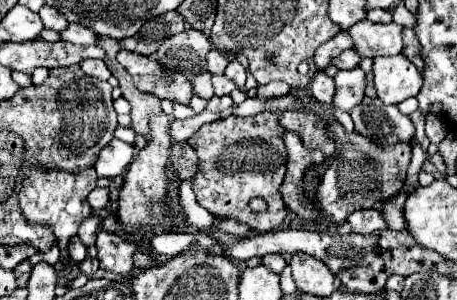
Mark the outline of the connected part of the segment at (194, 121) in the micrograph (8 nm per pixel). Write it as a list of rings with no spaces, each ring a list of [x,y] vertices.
[[[205,111],[205,113],[199,113],[195,117],[191,117],[191,119],[185,119],[185,121],[173,121],[171,123],[171,129],[169,129],[169,135],[175,141],[187,141],[201,125],[211,123],[211,121],[217,121],[217,119],[219,119],[219,113]]]

